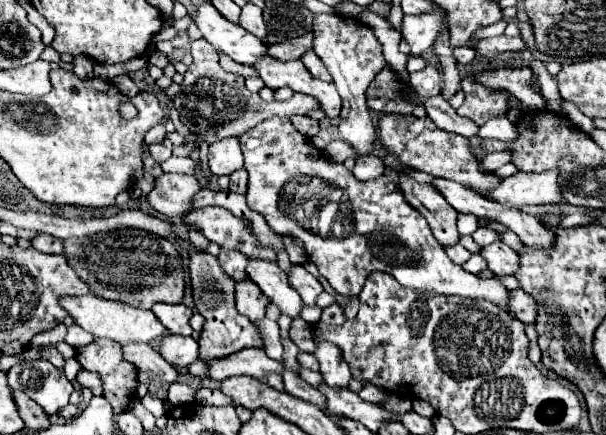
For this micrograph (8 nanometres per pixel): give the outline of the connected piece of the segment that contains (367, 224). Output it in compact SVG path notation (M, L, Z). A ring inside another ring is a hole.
M274 116L270 120L264 120L262 124L242 134L238 140L244 152L244 168L250 174L246 192L248 206L254 212L262 214L272 230L280 232L282 236L298 238L304 244L308 260L318 266L320 274L332 284L336 292L356 296L360 294L368 274L380 270L392 274L404 288L436 292L444 296L462 296L470 300L488 300L500 310L510 312L510 290L498 278L482 278L454 264L448 258L444 246L432 236L426 218L406 202L402 190L390 176L388 182L384 176L370 182L356 180L344 164L330 162L308 136L300 134L290 118Z

